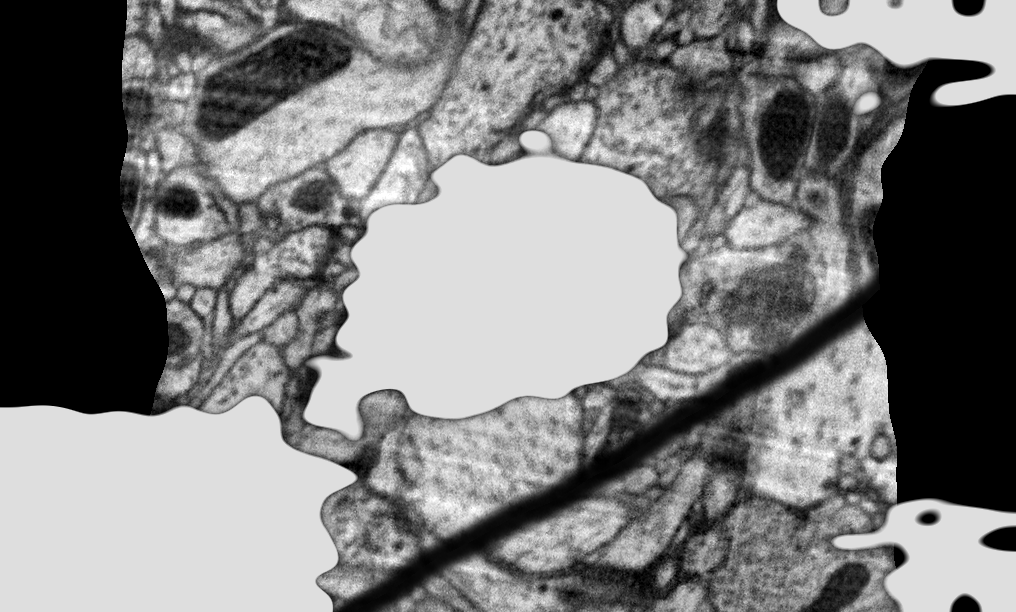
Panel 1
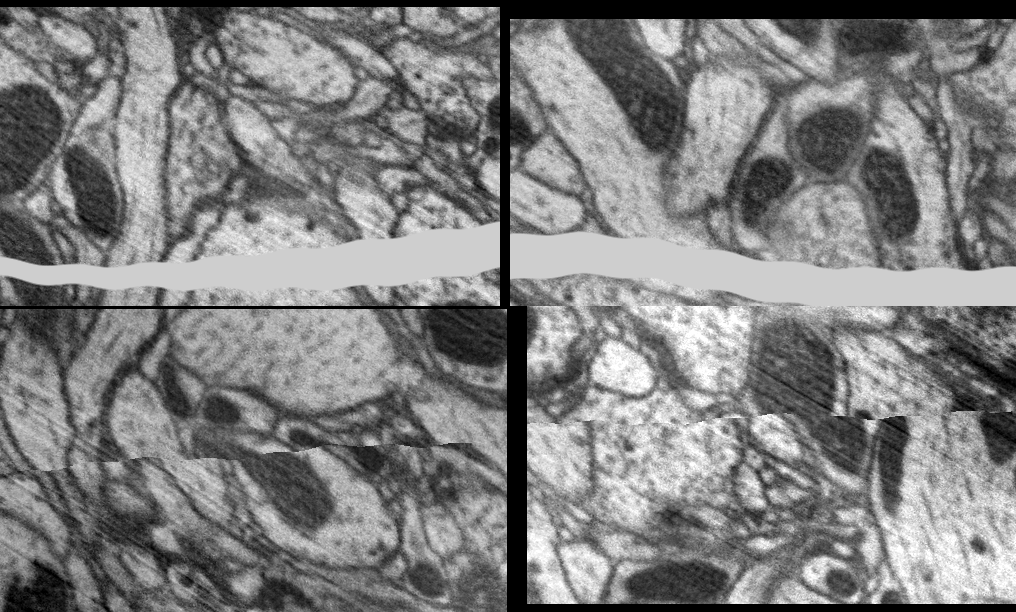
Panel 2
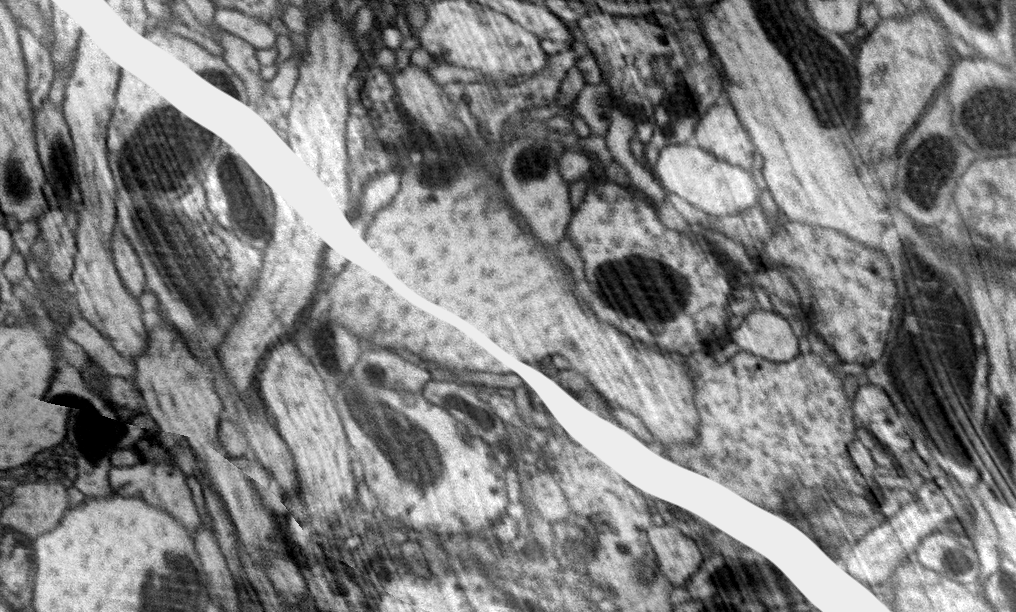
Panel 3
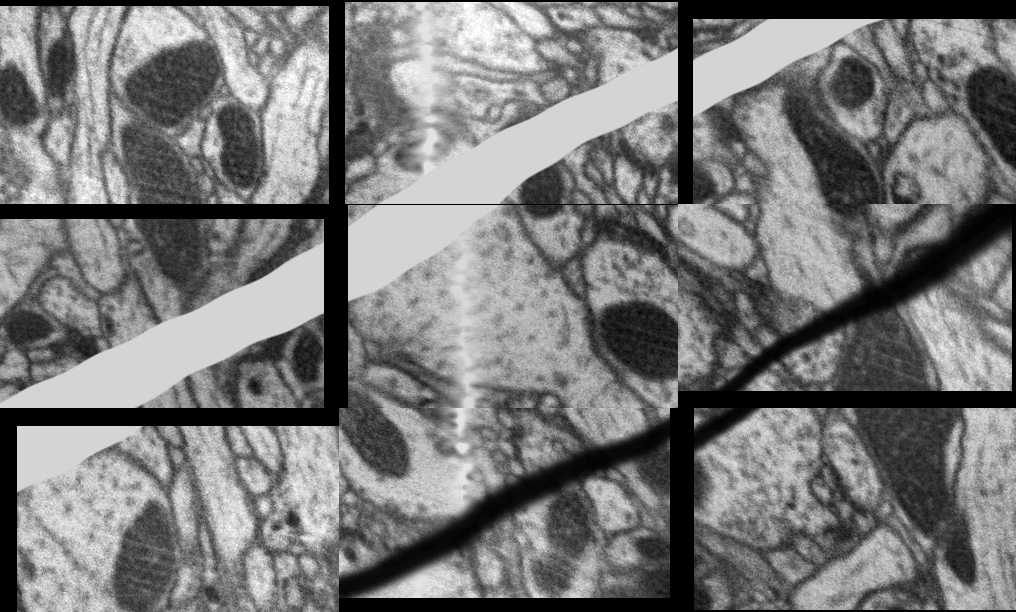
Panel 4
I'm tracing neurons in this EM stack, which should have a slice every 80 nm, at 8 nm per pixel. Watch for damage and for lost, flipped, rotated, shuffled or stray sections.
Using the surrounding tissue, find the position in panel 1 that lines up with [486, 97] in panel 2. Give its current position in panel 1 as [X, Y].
[299, 212]

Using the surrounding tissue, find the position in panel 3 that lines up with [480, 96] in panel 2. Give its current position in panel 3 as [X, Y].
[663, 72]

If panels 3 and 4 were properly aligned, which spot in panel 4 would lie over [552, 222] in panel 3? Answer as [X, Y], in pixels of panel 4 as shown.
[558, 256]

